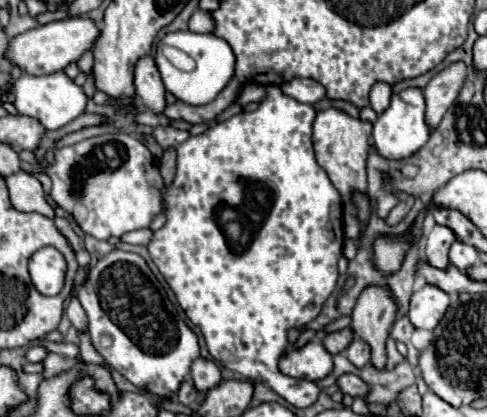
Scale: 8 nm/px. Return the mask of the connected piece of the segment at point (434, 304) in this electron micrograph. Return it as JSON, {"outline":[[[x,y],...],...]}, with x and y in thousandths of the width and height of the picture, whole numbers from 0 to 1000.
{"outline":[[[871,686],[867,695],[850,700],[842,715],[838,763],[854,787],[891,791],[908,758],[916,753],[916,739],[924,729],[924,710],[891,686]]]}

